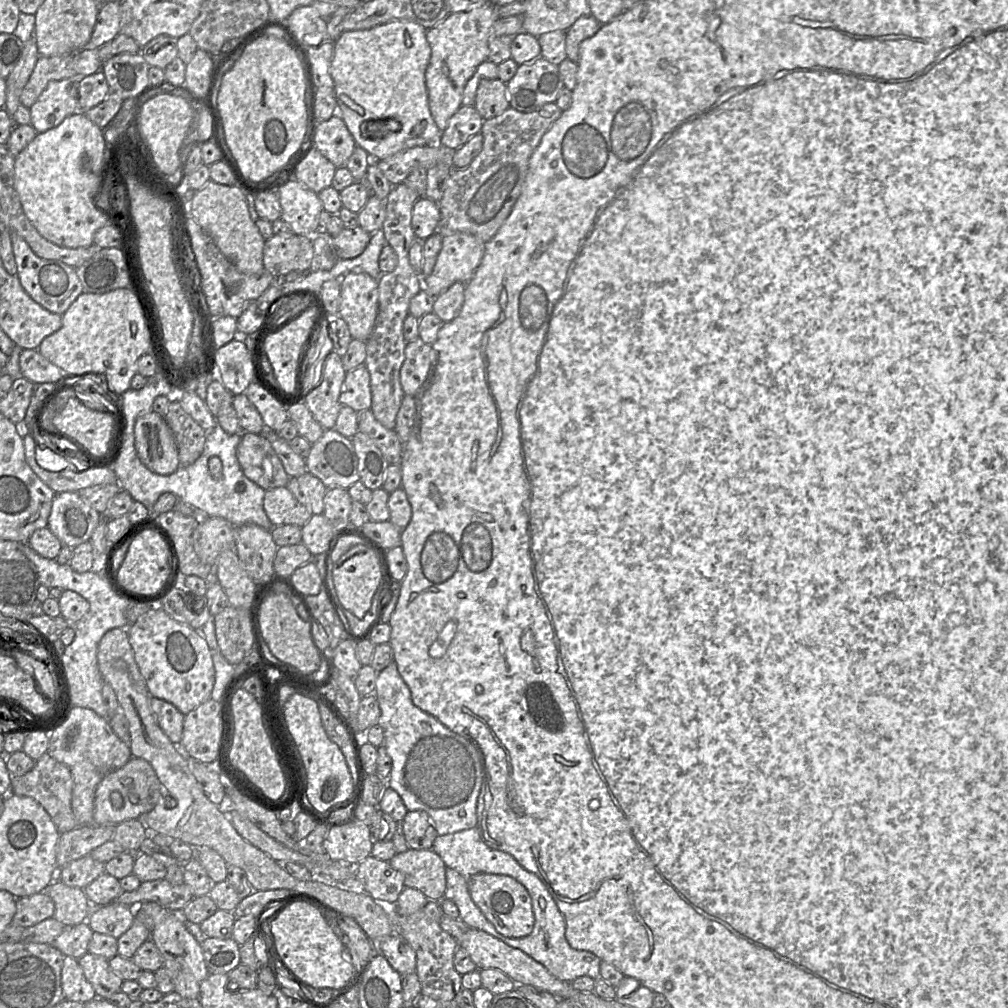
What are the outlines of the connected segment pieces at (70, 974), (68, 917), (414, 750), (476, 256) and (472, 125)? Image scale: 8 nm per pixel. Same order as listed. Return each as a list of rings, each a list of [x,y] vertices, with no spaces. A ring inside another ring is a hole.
[[[64,956],[61,978],[65,999],[87,1003],[96,998],[96,992],[86,979],[78,959]]]
[[[55,879],[45,891],[55,904],[54,918],[65,927],[87,921],[92,910],[84,889],[68,886]]]
[[[392,661],[382,671],[378,672],[375,695],[380,707],[380,717],[378,724],[384,730],[384,742],[382,746],[385,747],[388,755],[392,760],[392,769],[387,779],[387,787],[394,789],[399,794],[408,811],[425,811],[429,815],[438,835],[451,834],[477,827],[477,805],[482,788],[482,765],[474,743],[471,740],[467,739],[464,735],[455,734],[445,725],[439,722],[434,716],[422,711],[413,703],[410,689],[401,677],[397,665],[394,661]]]
[[[441,233],[442,248],[432,273],[422,278],[423,290],[433,297],[445,292],[457,282],[467,283],[480,265],[485,242],[464,233]]]
[[[462,105],[449,119],[440,141],[444,146],[456,150],[474,134],[479,133],[483,123],[484,119],[473,106]]]

